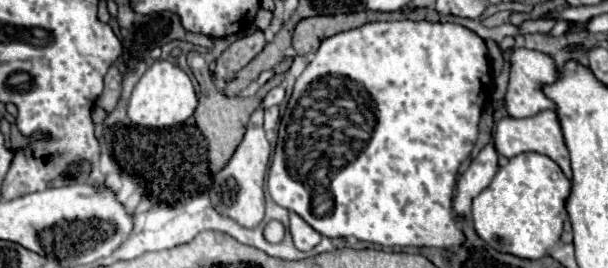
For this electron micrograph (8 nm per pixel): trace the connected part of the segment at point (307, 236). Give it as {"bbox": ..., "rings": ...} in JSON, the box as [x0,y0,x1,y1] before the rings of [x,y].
{"bbox":[290,213,322,251],"rings":[[[290,213],[290,235],[294,241],[294,247],[300,251],[310,251],[312,247],[316,247],[322,239],[322,235],[318,235],[318,231],[314,231],[312,227],[306,227],[306,221],[300,215]]]}

